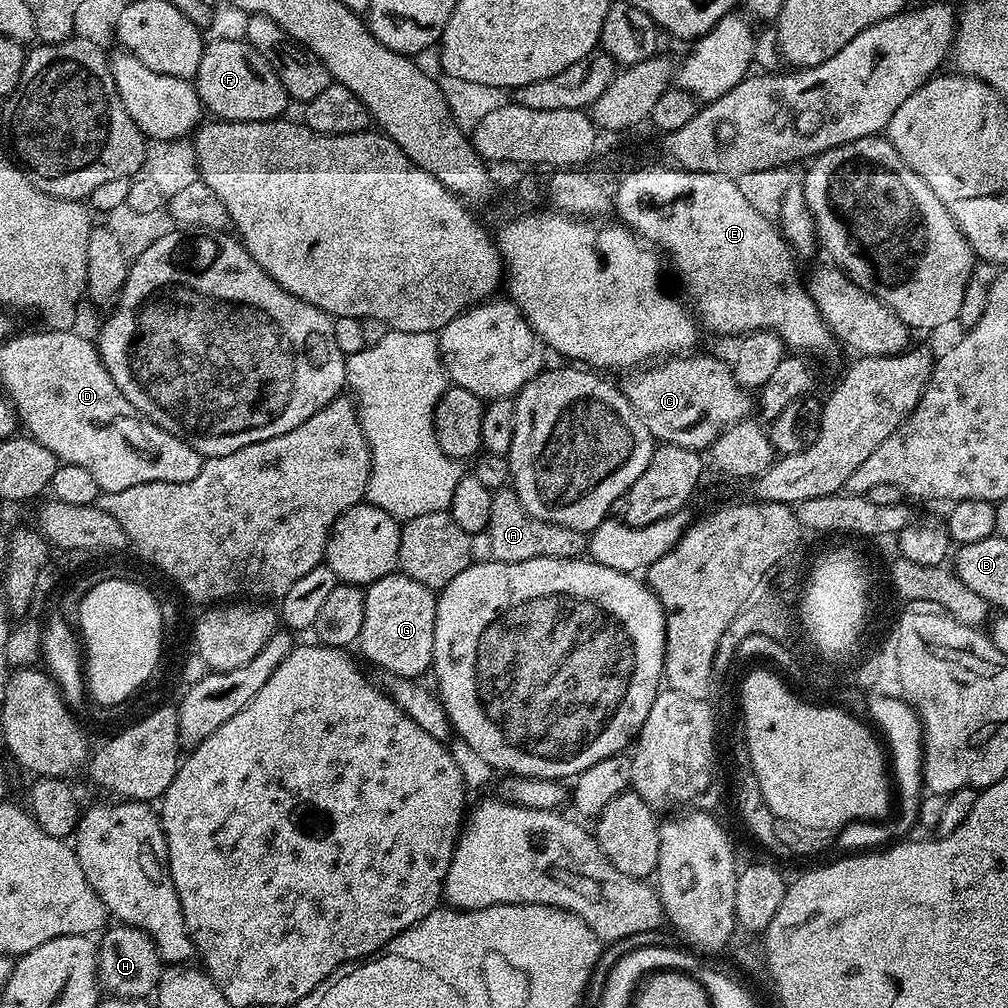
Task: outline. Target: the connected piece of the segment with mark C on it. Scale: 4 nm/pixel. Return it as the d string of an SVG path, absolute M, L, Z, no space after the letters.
M677 354L651 366L632 370L622 383L624 397L650 430L653 441L689 448L695 452L711 449L712 443L730 426L749 419L754 400L749 389L734 382L731 363L716 356Z

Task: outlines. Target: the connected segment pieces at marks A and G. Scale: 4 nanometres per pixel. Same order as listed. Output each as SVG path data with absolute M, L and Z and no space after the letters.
M511 486L493 491L490 502L490 522L486 529L491 559L498 562L526 562L530 558L566 558L574 560L583 557L588 551L588 536L578 530L534 518L522 506Z
M393 574L378 578L364 588L366 614L362 618L362 630L358 641L358 649L372 664L380 667L381 673L389 672L395 676L423 677L423 672L433 667L434 661L434 622L436 621L437 593L433 589L422 586L422 582L414 582L414 578L403 574Z

